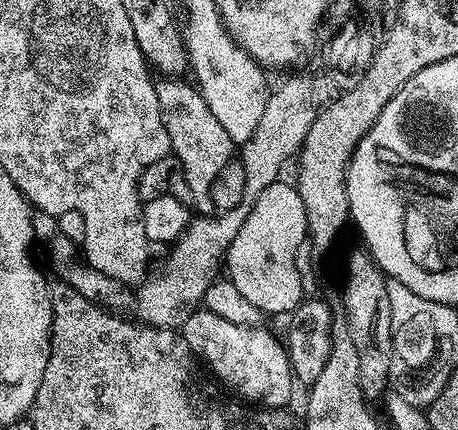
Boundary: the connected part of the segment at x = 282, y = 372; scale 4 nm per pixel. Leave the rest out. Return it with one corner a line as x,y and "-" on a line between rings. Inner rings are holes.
200,307
185,321
181,334
193,353
201,358
207,367
211,367
210,372
227,389
233,389
233,393
240,398
269,409
283,407
290,401
295,380
290,369
288,351
264,326
231,323

